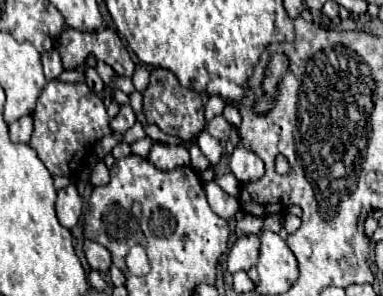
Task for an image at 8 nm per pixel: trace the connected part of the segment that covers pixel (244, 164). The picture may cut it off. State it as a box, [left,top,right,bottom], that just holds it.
[229,145,263,183]

